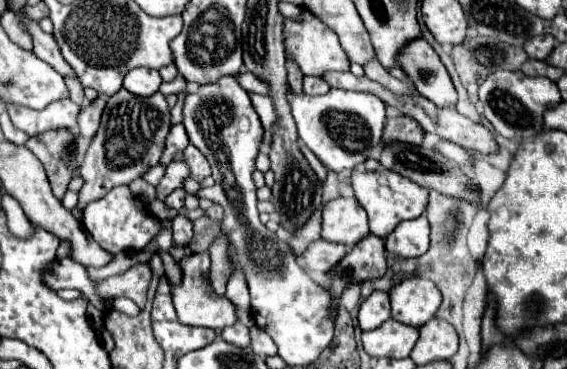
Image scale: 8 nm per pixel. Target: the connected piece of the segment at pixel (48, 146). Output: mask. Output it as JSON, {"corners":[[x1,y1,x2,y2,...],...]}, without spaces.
{"corners":[[55,129,49,133,39,133,37,137,29,137,25,147,37,155,37,159,43,163,53,193,63,199,69,181,73,179,73,169,65,163,65,155,73,143,77,143,79,133,73,133,71,129]]}

